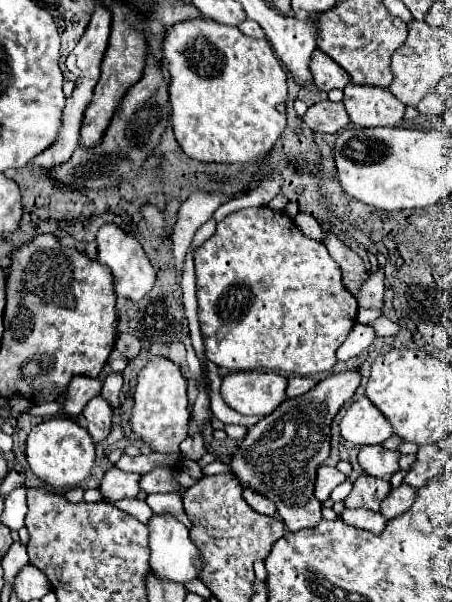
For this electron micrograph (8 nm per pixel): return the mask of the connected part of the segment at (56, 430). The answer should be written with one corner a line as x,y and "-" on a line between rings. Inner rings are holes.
51,417
31,429
27,437
25,455
33,473
41,481
57,489
65,489
65,487
71,489
71,487
77,487
91,473
91,467
95,461
95,443
89,437
87,429
75,423
73,419

